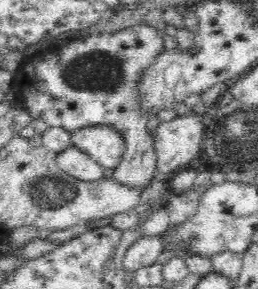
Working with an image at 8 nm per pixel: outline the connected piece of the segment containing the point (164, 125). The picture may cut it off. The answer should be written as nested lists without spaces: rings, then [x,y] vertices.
[[[199,114],[177,117],[161,122],[152,136],[153,151],[157,155],[154,177],[168,179],[175,172],[188,168],[191,160],[198,157],[201,141],[205,139],[203,122]]]

